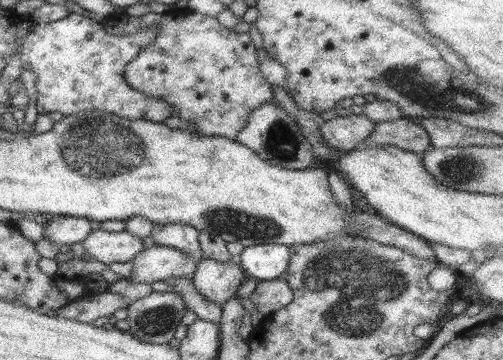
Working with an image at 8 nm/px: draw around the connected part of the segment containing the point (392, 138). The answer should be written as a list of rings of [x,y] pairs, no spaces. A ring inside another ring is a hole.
[[[401,117],[395,121],[375,124],[373,133],[363,146],[397,146],[405,151],[423,155],[427,147],[431,147],[429,134],[416,120]]]

